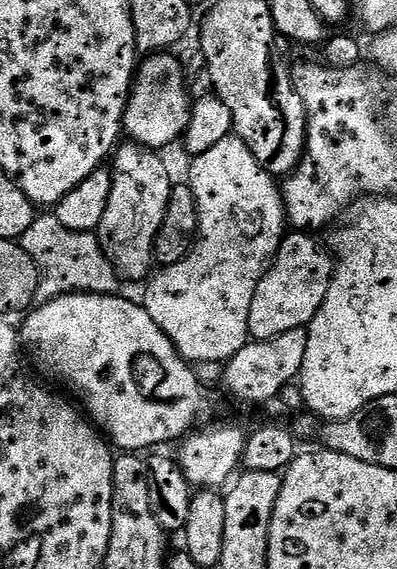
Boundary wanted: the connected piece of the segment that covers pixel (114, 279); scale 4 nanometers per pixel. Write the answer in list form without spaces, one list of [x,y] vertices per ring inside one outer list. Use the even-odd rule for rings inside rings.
[[[39,214],[20,240],[24,252],[39,270],[40,283],[35,290],[35,304],[40,306],[68,294],[110,295],[119,292],[120,276],[105,257],[99,238],[93,233],[68,231],[55,214]]]

